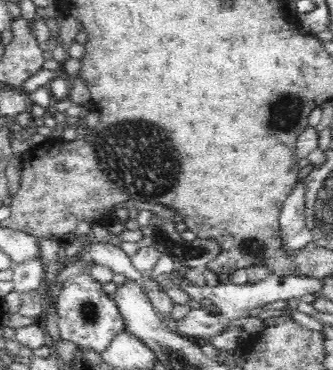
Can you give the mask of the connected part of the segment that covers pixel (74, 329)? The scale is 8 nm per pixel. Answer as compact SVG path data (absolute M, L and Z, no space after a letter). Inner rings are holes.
M86 266L76 278L71 276L62 283L57 296L57 313L61 338L70 340L81 350L92 348L101 353L125 326L117 302L102 289L102 284L90 275L90 266Z

